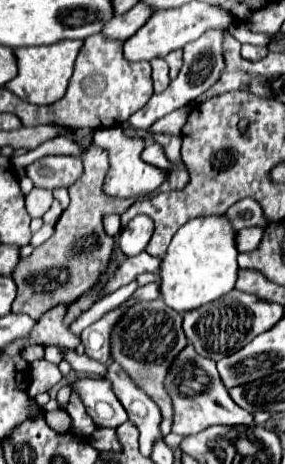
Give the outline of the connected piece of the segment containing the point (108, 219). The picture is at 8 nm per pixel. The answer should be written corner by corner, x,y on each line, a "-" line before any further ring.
112,213
112,215
106,215
104,217
104,231
108,235
116,235
120,231
120,215

